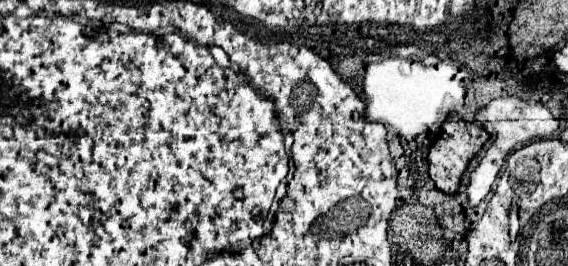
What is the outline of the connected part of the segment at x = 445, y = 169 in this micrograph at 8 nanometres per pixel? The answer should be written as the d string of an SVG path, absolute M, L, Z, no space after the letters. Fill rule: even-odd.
M434 143L428 153L428 173L436 187L448 195L454 195L470 159L478 155L482 145L484 143Z

